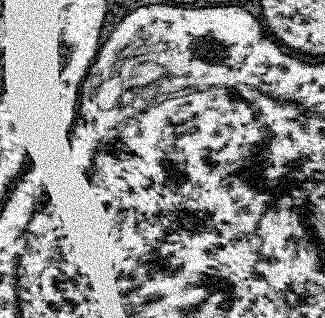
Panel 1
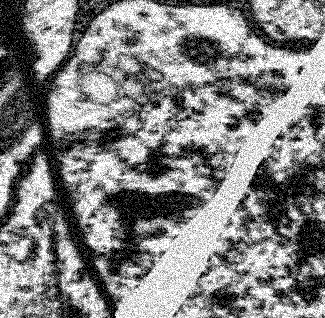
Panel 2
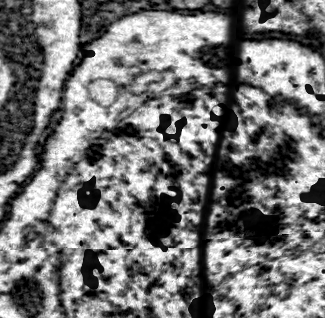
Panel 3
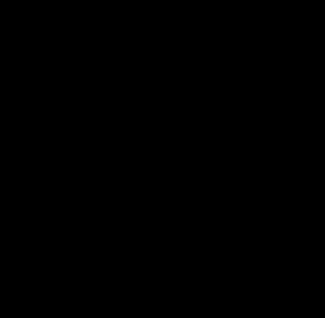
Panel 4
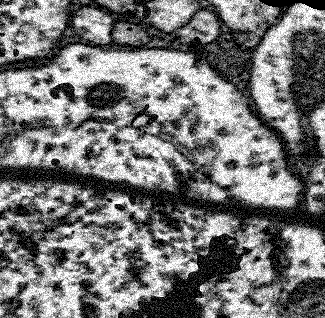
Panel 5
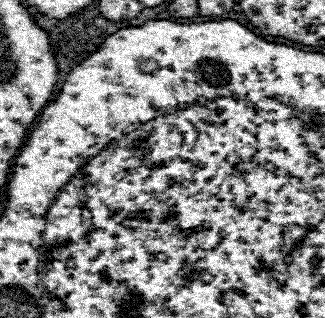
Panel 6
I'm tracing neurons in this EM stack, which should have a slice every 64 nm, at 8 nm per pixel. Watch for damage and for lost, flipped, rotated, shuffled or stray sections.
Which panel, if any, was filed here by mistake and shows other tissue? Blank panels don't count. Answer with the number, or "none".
none

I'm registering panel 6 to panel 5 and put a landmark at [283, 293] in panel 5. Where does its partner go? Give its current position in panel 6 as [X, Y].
[39, 297]

